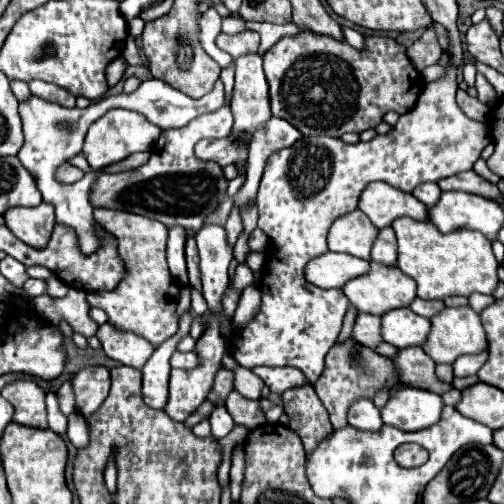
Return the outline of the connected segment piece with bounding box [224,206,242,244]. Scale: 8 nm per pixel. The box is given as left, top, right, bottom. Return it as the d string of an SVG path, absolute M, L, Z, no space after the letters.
M236 206L232 208L232 212L230 212L228 222L226 222L226 226L224 226L224 228L228 230L228 240L234 244L234 242L236 242L236 238L238 238L238 234L242 232L242 220L240 220L240 212L238 212L238 208L236 208Z

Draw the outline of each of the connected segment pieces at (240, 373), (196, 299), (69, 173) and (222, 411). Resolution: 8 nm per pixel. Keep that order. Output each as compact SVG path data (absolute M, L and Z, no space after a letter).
M242 366L236 368L234 374L236 374L234 376L234 390L242 392L244 396L248 396L252 400L258 400L260 392L264 388L264 382L256 374L252 374L248 368L242 368Z
M190 286L190 294L192 294L192 312L194 312L194 316L204 314L204 310L208 310L208 306L206 306L204 296L200 294L200 290L194 288L194 286Z
M62 164L60 168L58 168L58 178L60 178L60 182L76 182L76 180L80 180L82 176L84 176L84 172L80 170L80 168L76 168L76 166L72 166L72 164Z
M216 406L214 412L210 414L210 426L212 426L212 436L222 438L234 428L234 420L228 414L226 406Z

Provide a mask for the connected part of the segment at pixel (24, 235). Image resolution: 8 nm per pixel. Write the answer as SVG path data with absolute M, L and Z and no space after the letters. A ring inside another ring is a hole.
M46 202L34 208L14 206L4 212L4 222L12 230L12 234L22 242L34 248L44 248L52 234L54 210Z

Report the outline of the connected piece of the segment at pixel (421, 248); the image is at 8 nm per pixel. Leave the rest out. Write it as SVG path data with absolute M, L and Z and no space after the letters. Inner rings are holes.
M398 218L392 224L398 238L398 268L416 280L418 296L424 300L442 300L448 296L470 296L472 292L492 294L498 286L498 260L492 254L490 240L474 230L456 230L442 234L432 222Z

